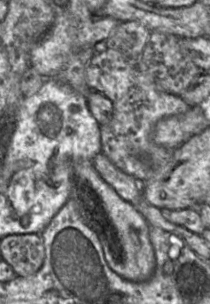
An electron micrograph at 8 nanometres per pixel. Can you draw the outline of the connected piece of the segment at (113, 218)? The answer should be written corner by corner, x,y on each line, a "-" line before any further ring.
82,159
75,163
70,197
76,201
84,222
96,233
109,267
124,279
135,282
148,280
153,275
156,267
154,248
149,238
150,225
133,205
122,199
117,192
103,180
94,168
92,160

